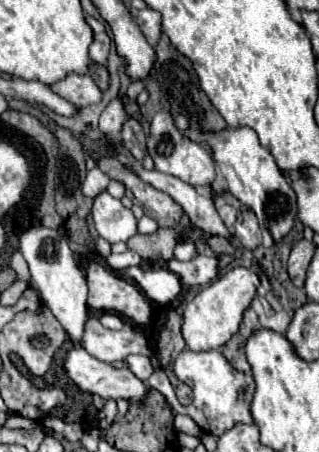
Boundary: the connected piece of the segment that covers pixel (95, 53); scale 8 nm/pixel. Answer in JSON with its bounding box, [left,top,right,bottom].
[90,31,110,65]

